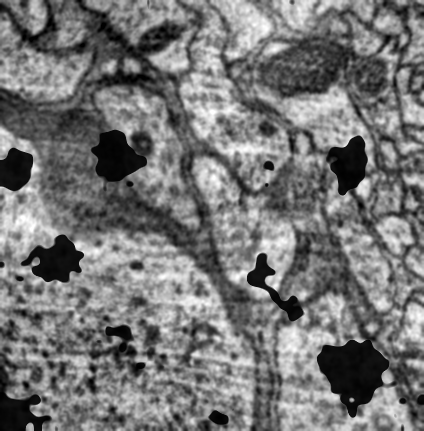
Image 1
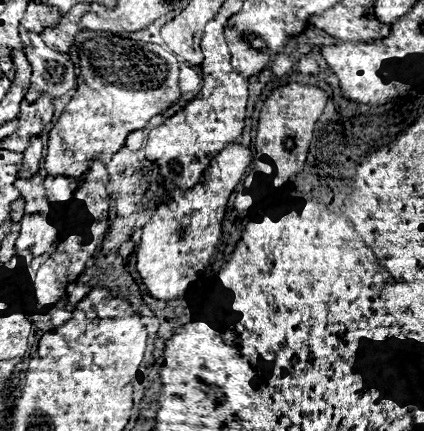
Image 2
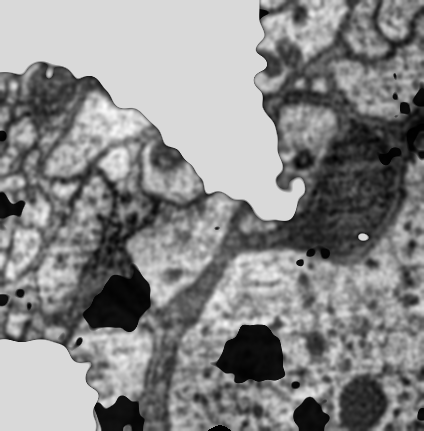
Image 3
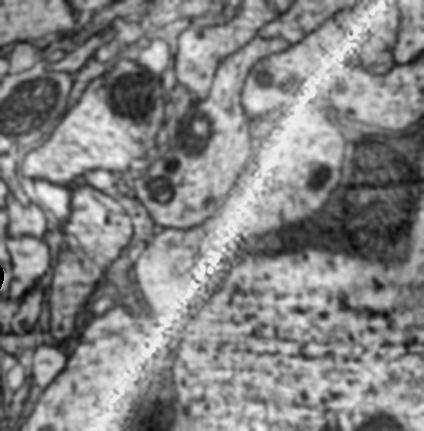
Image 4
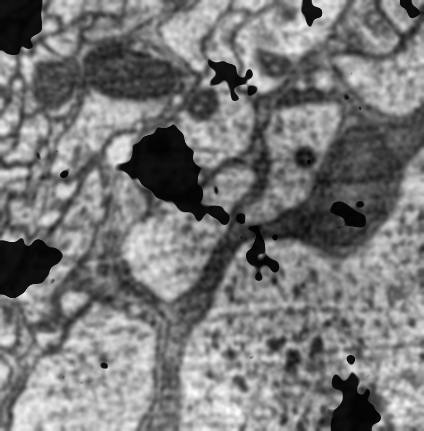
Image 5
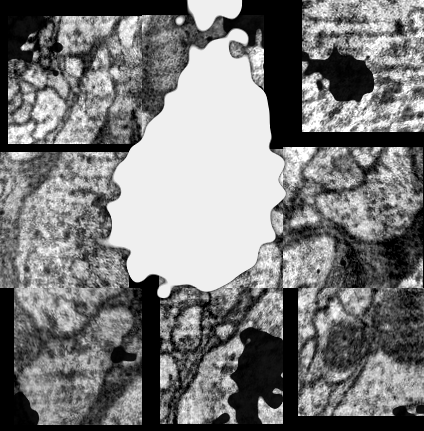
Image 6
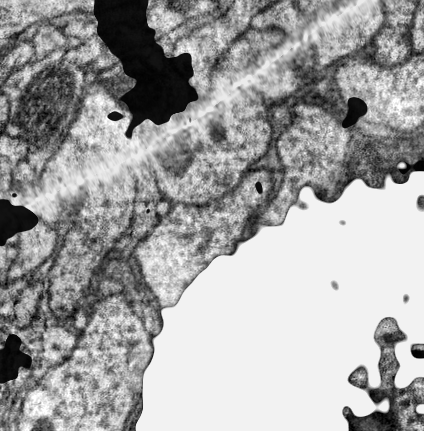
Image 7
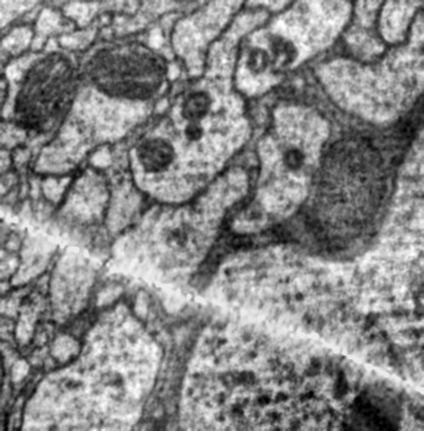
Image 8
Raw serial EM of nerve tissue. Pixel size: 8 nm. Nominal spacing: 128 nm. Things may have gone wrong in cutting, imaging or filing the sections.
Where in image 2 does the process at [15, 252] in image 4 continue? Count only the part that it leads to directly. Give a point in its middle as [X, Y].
[37, 234]

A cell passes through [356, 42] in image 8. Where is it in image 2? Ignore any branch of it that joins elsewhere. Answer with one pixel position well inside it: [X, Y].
[353, 21]

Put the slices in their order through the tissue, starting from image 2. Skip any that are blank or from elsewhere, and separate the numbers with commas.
2, 1, 6, 5, 3, 8, 7, 4

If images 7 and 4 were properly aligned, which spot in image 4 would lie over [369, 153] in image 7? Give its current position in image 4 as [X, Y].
[361, 144]

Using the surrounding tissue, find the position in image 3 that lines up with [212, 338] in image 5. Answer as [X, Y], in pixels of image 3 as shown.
[204, 340]

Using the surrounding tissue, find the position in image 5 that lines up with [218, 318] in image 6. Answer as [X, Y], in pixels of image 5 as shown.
[33, 325]

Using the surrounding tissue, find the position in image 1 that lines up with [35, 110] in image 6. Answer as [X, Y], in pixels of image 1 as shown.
[409, 234]

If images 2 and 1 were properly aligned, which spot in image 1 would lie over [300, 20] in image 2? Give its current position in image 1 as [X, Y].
[114, 18]

